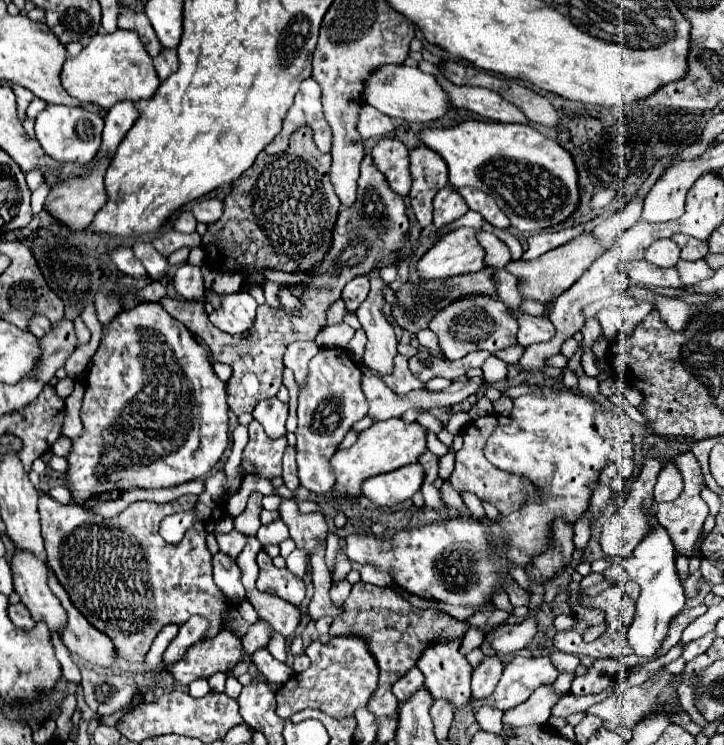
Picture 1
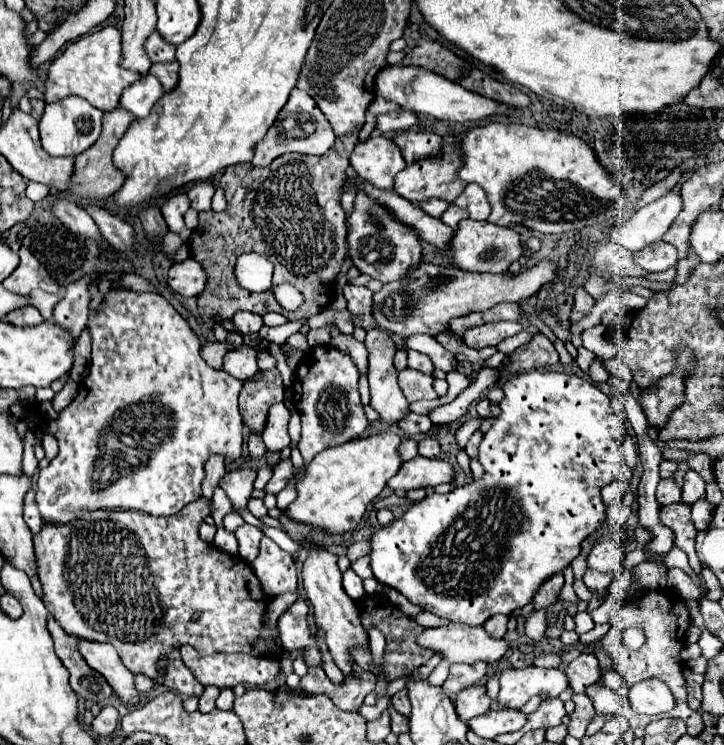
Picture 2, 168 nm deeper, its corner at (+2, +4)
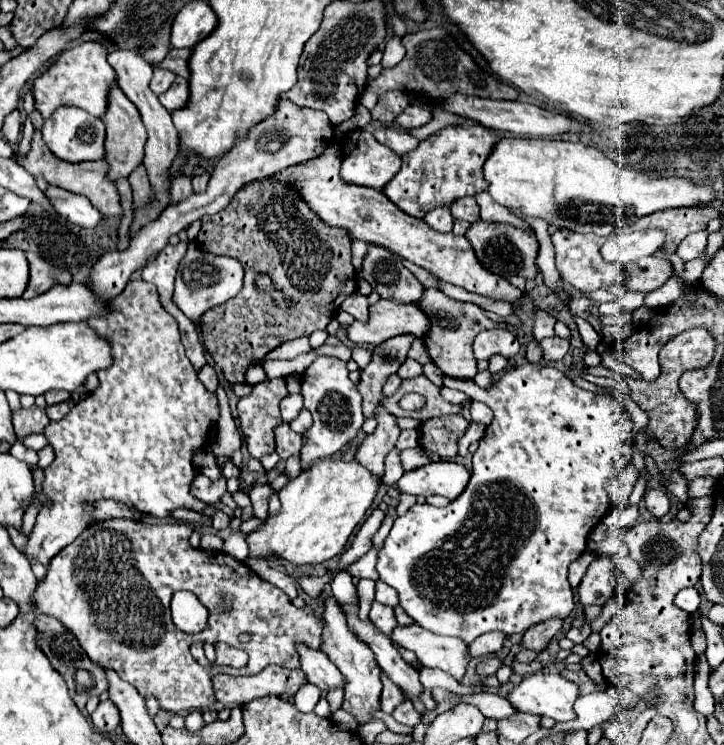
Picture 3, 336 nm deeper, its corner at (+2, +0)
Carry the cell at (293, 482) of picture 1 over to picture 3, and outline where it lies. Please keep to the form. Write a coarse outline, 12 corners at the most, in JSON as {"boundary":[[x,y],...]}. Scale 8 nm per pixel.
{"boundary":[[269,483],[255,485],[251,503],[257,519],[267,519],[269,497],[277,493]]}

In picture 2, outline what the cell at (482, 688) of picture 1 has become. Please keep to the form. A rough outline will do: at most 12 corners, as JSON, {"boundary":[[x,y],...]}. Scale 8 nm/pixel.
{"boundary":[[483,685],[457,693],[457,717],[465,725],[487,713],[489,697]]}

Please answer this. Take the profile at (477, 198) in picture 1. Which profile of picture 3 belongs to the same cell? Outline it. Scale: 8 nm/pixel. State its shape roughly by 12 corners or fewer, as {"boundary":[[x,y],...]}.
{"boundary":[[463,197],[451,205],[455,219],[475,223],[481,207],[475,197]]}

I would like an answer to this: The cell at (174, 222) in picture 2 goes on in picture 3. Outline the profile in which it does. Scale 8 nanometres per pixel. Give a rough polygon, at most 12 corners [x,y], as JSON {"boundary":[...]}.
{"boundary":[[179,175],[171,183],[171,205],[191,195],[191,177]]}

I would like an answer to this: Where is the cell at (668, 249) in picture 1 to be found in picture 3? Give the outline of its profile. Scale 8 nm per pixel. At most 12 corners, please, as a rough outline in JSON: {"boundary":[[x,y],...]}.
{"boundary":[[667,259],[629,263],[629,291],[649,293],[673,275]]}

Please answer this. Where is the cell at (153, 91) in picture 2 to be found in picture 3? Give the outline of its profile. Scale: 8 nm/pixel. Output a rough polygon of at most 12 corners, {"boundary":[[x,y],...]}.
{"boundary":[[155,69],[151,91],[165,93],[173,83],[175,73]]}

